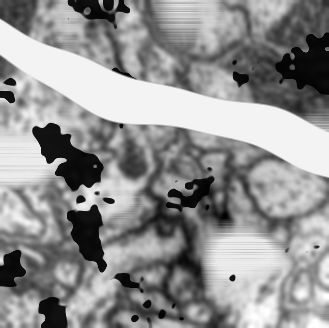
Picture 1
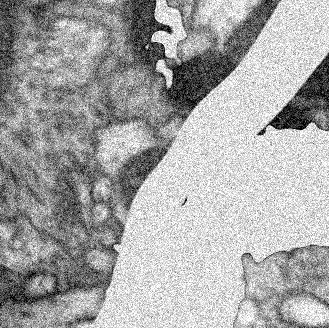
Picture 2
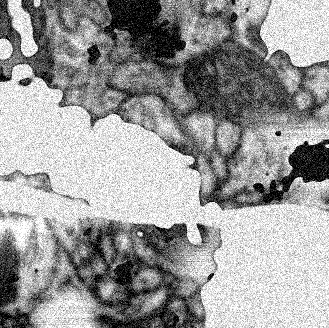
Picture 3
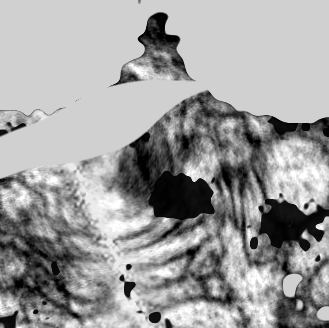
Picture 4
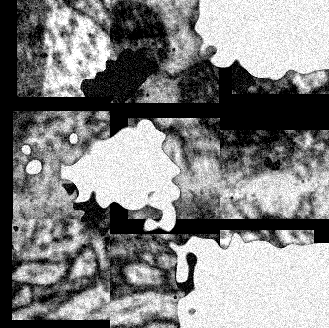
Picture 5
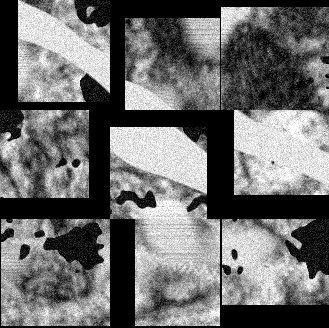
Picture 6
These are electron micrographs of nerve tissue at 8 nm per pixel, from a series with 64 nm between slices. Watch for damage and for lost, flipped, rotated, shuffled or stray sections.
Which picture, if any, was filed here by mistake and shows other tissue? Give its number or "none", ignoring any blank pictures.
none

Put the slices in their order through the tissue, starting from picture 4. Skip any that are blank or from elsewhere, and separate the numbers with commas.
4, 1, 6, 5, 2, 3

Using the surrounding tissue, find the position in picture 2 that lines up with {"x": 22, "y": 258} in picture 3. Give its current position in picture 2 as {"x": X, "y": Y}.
{"x": 9, "y": 246}

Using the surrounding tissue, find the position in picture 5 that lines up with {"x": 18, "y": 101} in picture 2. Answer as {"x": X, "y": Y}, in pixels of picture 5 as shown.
{"x": 60, "y": 135}

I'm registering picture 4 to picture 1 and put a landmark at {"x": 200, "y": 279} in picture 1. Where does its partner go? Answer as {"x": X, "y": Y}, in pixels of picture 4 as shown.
{"x": 214, "y": 257}

